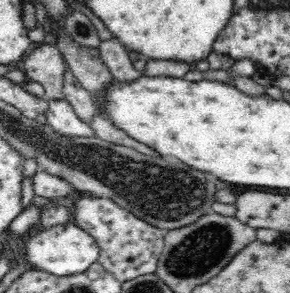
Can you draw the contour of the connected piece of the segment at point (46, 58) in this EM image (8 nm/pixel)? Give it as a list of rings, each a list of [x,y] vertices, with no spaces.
[[[50,40],[33,46],[20,63],[28,82],[42,84],[47,99],[64,100],[63,84],[70,67],[63,53]]]

